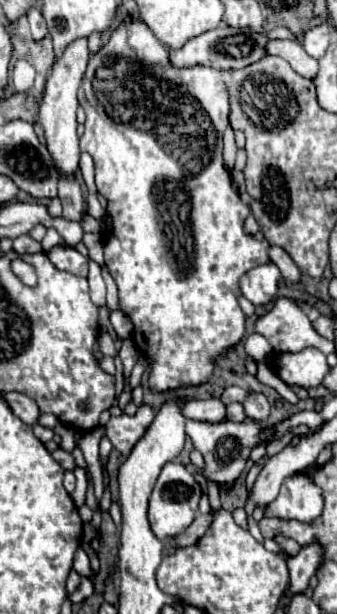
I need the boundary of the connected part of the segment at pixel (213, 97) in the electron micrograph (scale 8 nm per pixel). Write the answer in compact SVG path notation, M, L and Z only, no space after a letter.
M139 22L125 24L123 28L117 28L109 42L89 60L87 72L81 82L79 90L79 104L85 108L87 120L85 120L85 132L81 136L81 150L89 152L95 160L95 186L99 194L107 200L107 214L111 216L113 228L107 234L105 240L105 266L113 274L119 286L119 308L131 318L133 322L133 342L143 352L143 356L149 362L149 388L151 392L167 392L167 390L179 390L179 388L197 388L209 382L213 376L217 358L225 356L229 350L233 350L245 336L245 314L239 306L239 278L249 272L255 266L271 262L269 258L269 242L267 240L255 240L253 236L243 232L243 222L249 216L251 208L239 198L237 188L231 182L229 170L223 166L223 132L229 126L229 96L225 86L225 76L221 70L207 68L207 66L193 66L193 68L173 68L169 64L167 46L163 46L155 34Z

